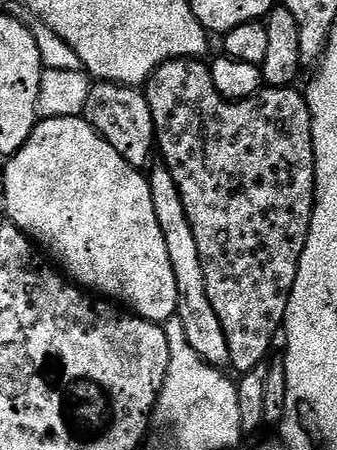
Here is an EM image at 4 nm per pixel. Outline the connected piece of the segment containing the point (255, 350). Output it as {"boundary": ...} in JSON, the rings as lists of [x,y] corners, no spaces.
{"boundary":[[[200,58],[169,59],[153,74],[147,84],[147,94],[151,113],[155,117],[159,153],[165,157],[164,164],[175,177],[175,185],[179,185],[179,193],[183,197],[183,205],[187,209],[187,217],[191,221],[191,229],[195,233],[195,245],[199,245],[199,257],[203,261],[203,277],[207,277],[207,297],[211,297],[211,305],[215,305],[219,321],[225,327],[227,343],[230,346],[231,367],[237,373],[254,371],[270,358],[269,350],[273,347],[273,338],[278,338],[285,322],[287,305],[291,297],[291,289],[295,285],[295,277],[299,273],[299,261],[309,236],[309,226],[313,216],[313,205],[317,194],[317,178],[315,177],[315,153],[313,152],[313,118],[309,112],[309,101],[304,94],[297,92],[296,86],[270,87],[257,92],[246,99],[232,100],[220,95],[215,87],[213,72],[208,62]]]}

